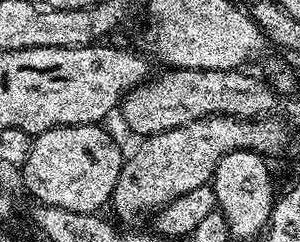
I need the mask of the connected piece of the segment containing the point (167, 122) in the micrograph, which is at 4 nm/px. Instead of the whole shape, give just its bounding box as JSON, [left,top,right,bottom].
[121,68,276,136]

